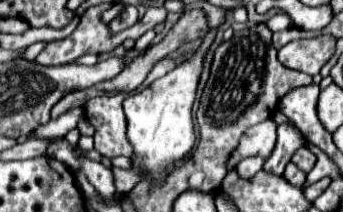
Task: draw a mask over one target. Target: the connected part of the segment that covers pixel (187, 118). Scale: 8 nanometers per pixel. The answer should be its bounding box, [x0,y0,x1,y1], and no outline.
[123,32,215,182]

